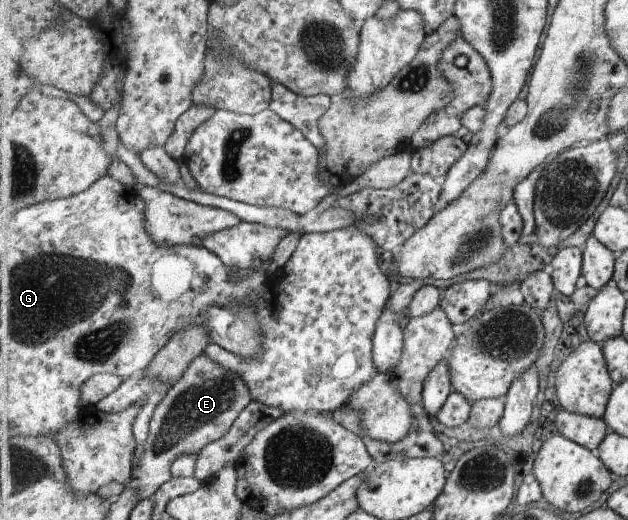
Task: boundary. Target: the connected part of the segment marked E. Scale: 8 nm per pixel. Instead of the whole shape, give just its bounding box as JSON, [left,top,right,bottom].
[129,355,252,499]

